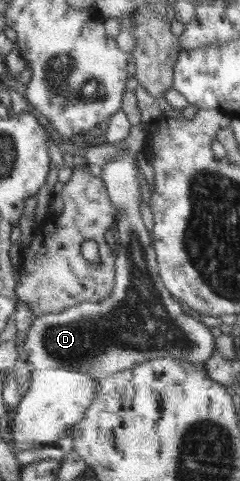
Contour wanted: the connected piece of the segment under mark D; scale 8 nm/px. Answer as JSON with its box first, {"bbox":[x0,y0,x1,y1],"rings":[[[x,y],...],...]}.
{"bbox":[24,148,215,379],"rings":[[[126,148],[119,149],[123,153],[104,165],[101,175],[109,202],[124,212],[114,224],[118,230],[114,289],[98,303],[82,302],[61,312],[33,317],[24,345],[32,370],[78,369],[102,379],[157,357],[205,364],[215,350],[210,328],[186,314],[161,280],[152,237],[139,212],[143,199],[135,156],[124,152]]]}

